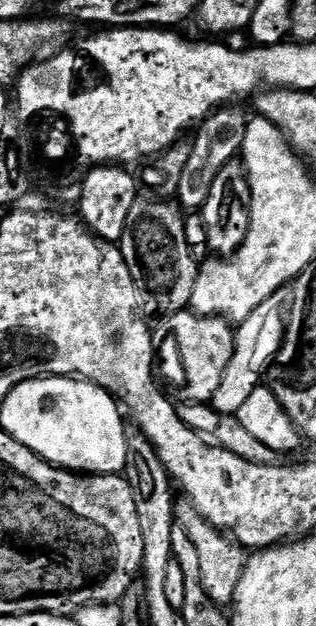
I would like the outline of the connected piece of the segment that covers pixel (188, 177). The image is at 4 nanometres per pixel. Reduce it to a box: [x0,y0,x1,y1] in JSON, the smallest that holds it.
[176,106,250,212]

